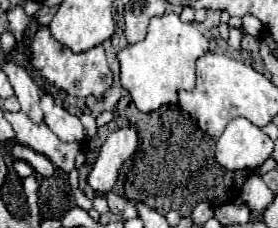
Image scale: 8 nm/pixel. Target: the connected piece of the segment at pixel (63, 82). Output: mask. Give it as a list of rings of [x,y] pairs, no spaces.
[[[47,26],[39,28],[39,32],[35,34],[35,38],[31,42],[31,58],[33,58],[33,66],[39,70],[39,74],[45,80],[49,80],[59,90],[65,90],[69,96],[75,96],[75,98],[87,98],[87,96],[101,98],[113,84],[113,72],[107,64],[103,46],[95,46],[87,52],[75,54],[69,48],[65,48],[63,44],[59,44],[57,40],[53,40]]]

